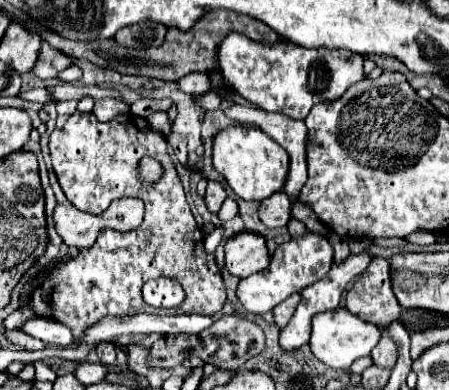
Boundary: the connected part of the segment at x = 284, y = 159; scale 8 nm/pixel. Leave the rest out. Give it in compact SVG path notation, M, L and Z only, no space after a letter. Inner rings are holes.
M230 124L214 136L212 166L220 176L224 176L228 186L240 198L262 202L264 198L268 198L270 194L274 194L284 186L288 174L288 154L262 130L254 126Z

